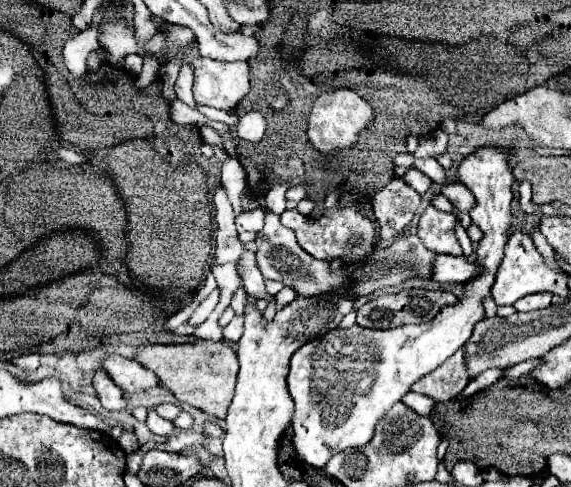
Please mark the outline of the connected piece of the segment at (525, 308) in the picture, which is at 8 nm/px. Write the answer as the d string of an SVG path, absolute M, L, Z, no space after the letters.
M541 294L541 296L527 296L527 298L521 298L517 300L517 304L513 304L515 310L519 312L529 312L529 310L541 310L541 308L547 308L551 304L551 298L549 294Z

